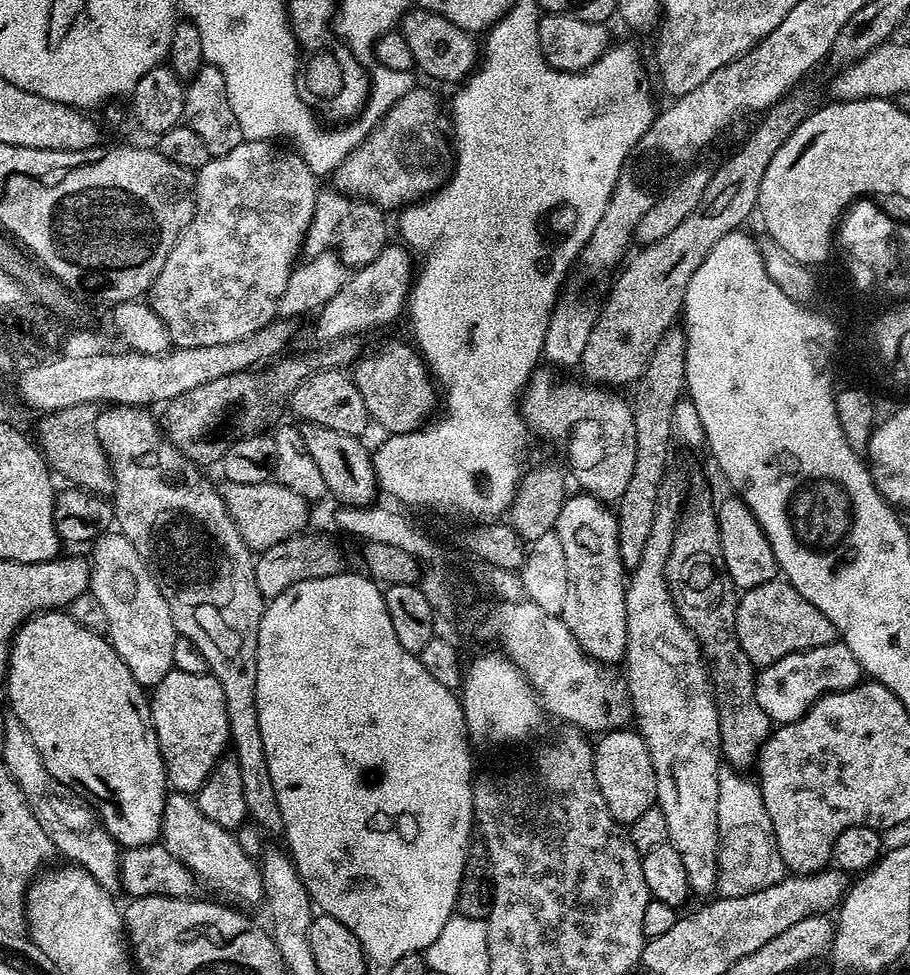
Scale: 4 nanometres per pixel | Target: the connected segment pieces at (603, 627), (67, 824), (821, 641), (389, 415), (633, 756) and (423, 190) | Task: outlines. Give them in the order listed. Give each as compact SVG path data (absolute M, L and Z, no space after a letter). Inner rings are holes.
M569 495L558 513L554 531L566 558L568 589L562 618L586 655L601 664L616 666L626 650L626 569L618 550L616 513L596 496Z
M14 715L8 716L6 726L6 750L2 754L3 767L14 778L14 782L22 790L34 818L46 830L52 839L52 847L57 853L65 856L65 861L75 862L79 867L85 868L107 892L116 894L121 891L120 886L120 853L121 845L109 834L100 817L93 809L89 808L83 800L69 794L66 786L46 770L42 762L42 754L38 754L38 746L30 742L30 734L18 722Z
M783 578L770 582L762 582L762 586L754 586L739 593L736 602L736 633L738 642L742 642L742 650L746 650L746 658L757 666L773 664L786 654L805 652L818 646L837 643L836 628L814 606L814 602L806 602L798 590Z
M388 340L381 346L380 352L361 355L350 372L358 386L358 394L362 394L362 402L366 402L371 423L381 424L385 433L394 436L425 427L433 415L431 412L438 408L438 388L434 377L428 371L424 357L411 343L408 344Z
M613 730L603 733L595 741L592 757L594 774L598 778L598 790L606 798L606 806L617 824L627 826L656 804L656 775L650 750L639 731Z
M414 86L382 117L359 148L340 163L334 173L335 187L345 196L370 200L382 209L403 209L439 190L452 175L454 153L436 119L440 104L428 88Z

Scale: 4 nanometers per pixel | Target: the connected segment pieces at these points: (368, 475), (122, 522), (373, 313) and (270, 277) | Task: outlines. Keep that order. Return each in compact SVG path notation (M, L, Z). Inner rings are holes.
M302 422L299 425L302 442L306 444L310 456L318 465L322 478L326 481L329 495L336 498L339 505L353 508L369 507L375 500L380 487L376 483L376 471L373 468L372 455L359 437L339 433L316 423Z
M118 404L108 406L99 413L97 418L97 436L98 442L101 443L102 450L105 451L105 456L108 459L111 468L111 474L115 480L114 491L114 524L120 535L125 536L130 542L130 546L134 546L134 550L138 550L138 554L144 559L148 569L152 572L152 577L156 579L158 590L162 594L162 598L166 598L166 602L170 606L170 614L174 618L174 626L177 633L186 637L190 642L194 642L194 646L198 646L198 650L202 650L202 654L208 663L208 672L218 678L218 682L222 682L222 694L226 694L226 718L228 719L228 738L230 741L231 755L235 756L238 762L238 771L242 773L242 791L246 798L246 810L248 811L251 823L265 833L276 832L283 833L284 823L282 822L282 810L278 810L278 794L274 794L274 782L270 782L270 766L266 766L266 746L262 746L262 730L258 726L258 702L256 701L256 691L258 690L258 666L256 665L256 651L258 650L258 630L260 623L264 617L264 609L266 607L266 598L258 590L258 582L256 581L256 561L252 549L248 548L242 538L242 534L238 534L238 526L230 518L228 507L224 505L224 497L219 491L216 492L204 480L196 480L193 484L172 484L172 479L175 476L183 474L187 468L190 468L189 461L180 451L166 439L161 425L151 416L149 409L144 406L133 406L130 404ZM175 512L184 512L184 524L188 527L188 533L185 536L168 536L172 532L172 515Z
M395 243L385 246L374 262L355 269L349 275L346 286L342 286L342 290L338 290L338 294L334 294L334 298L330 298L330 302L315 313L316 336L320 342L341 340L344 336L360 336L371 328L392 324L399 316L401 319L405 315L414 279L414 260L407 247Z
M244 139L241 144L234 146L234 150L230 150L230 154L214 156L206 162L206 166L198 169L194 176L196 212L192 215L192 220L186 226L184 233L178 238L174 250L170 250L170 258L166 258L166 266L162 266L158 278L154 278L151 288L146 293L147 303L166 326L175 347L193 348L194 346L218 346L222 342L238 342L249 336L251 332L256 332L262 326L271 324L277 319L276 307L282 298L282 290L286 290L286 282L304 247L304 233L307 232L314 218L318 191L316 184L318 184L318 177L310 170L310 166L306 166L306 162L299 154L270 140Z

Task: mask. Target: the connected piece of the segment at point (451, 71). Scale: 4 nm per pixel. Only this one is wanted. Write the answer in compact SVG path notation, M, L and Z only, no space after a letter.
M419 6L409 7L400 19L398 31L410 45L410 54L414 54L416 68L424 71L432 80L456 86L467 80L478 67L482 52L478 47L477 37L462 26L454 26L454 22L438 14Z

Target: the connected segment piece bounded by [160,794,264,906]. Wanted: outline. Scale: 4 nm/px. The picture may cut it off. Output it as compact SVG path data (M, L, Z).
M172 794L165 800L160 840L164 848L174 854L174 858L181 860L195 874L197 881L204 883L205 880L210 887L217 888L225 896L225 901L236 906L259 905L263 901L264 882L259 863L242 850L235 831L210 822L202 810L198 810L191 795Z

